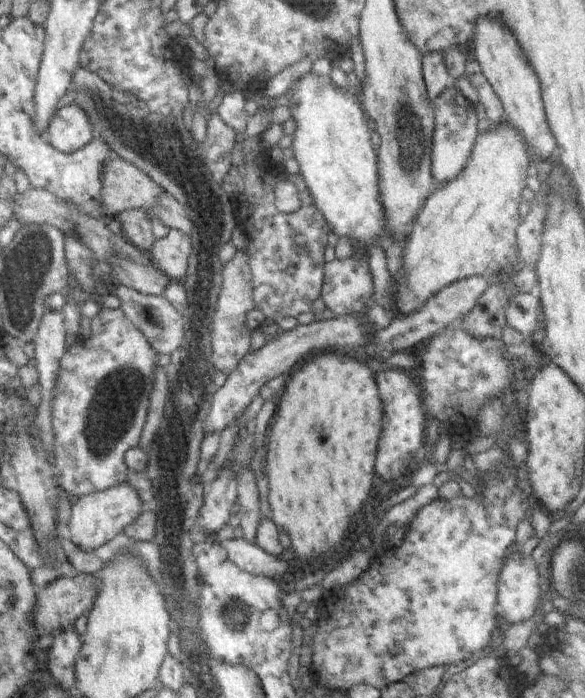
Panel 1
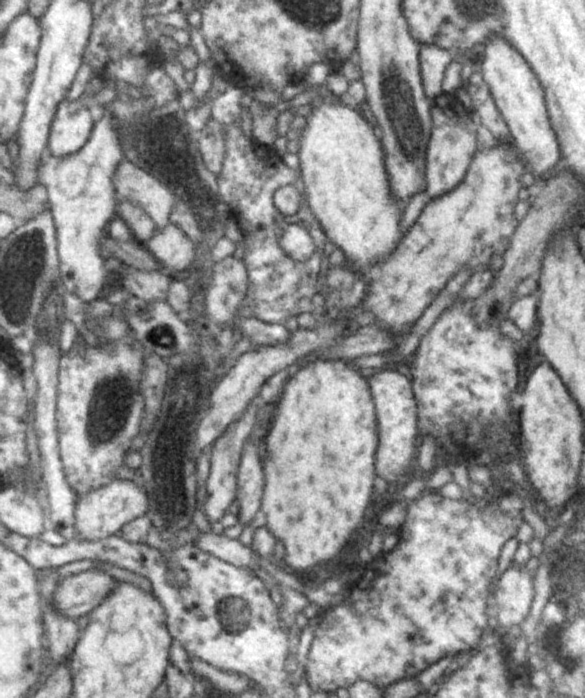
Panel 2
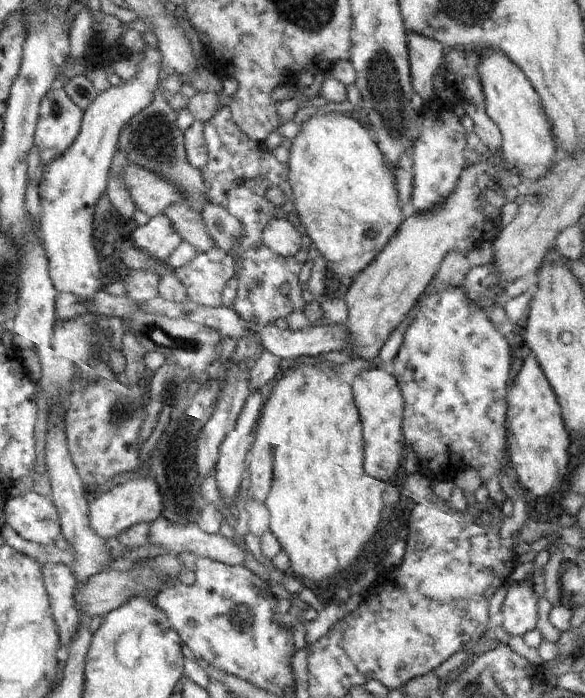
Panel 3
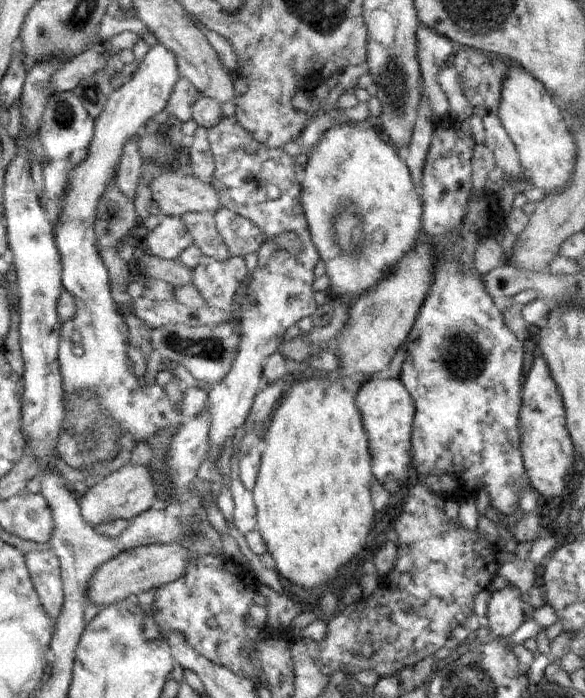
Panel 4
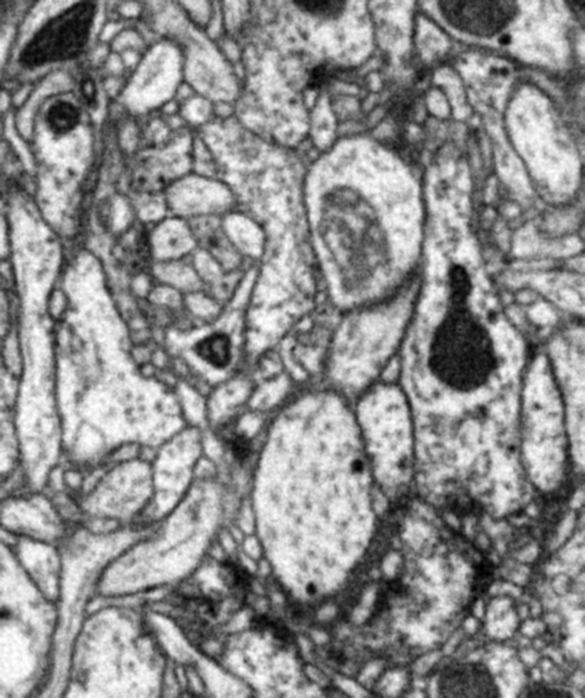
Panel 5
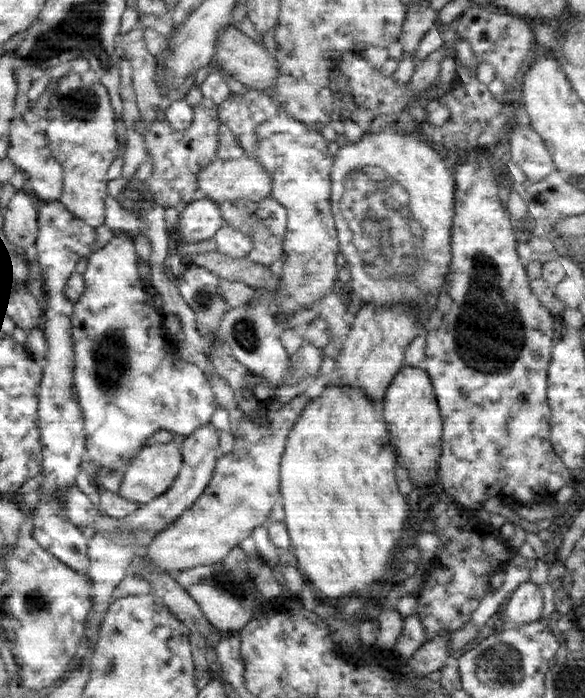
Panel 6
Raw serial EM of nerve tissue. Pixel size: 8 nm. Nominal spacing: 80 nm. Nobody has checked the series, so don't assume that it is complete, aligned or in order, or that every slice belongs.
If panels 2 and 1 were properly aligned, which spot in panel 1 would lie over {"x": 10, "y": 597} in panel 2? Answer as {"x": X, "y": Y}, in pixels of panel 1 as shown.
{"x": 10, "y": 597}

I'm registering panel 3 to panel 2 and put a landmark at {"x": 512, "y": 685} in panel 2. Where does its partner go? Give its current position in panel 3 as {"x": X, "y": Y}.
{"x": 523, "y": 689}

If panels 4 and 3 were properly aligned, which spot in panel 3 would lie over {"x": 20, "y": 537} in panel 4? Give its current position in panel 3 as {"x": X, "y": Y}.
{"x": 31, "y": 541}

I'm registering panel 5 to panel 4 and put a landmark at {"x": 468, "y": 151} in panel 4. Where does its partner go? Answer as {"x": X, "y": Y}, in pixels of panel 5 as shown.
{"x": 468, "y": 151}

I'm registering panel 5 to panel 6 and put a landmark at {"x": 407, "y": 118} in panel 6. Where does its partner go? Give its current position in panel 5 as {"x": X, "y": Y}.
{"x": 384, "y": 138}

